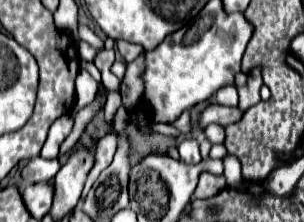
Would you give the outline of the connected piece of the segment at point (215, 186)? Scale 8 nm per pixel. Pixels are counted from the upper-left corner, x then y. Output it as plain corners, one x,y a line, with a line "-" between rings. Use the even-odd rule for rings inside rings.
203,172
200,175
198,185
195,189
194,199
207,199
213,197
227,186
226,178
222,176
222,181
217,181
215,175
209,172

